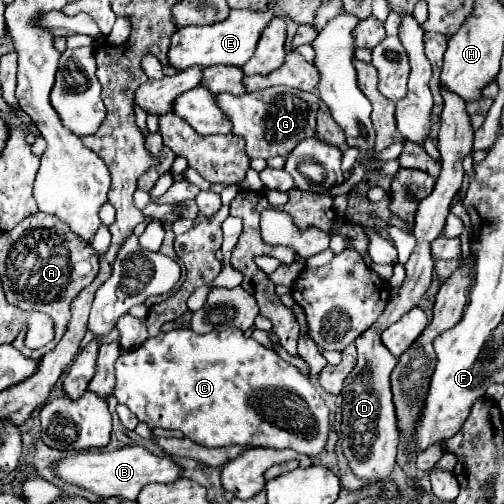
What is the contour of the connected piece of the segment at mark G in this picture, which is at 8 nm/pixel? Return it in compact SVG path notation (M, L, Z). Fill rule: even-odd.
M272 86L260 92L242 96L228 96L228 92L216 96L216 104L222 114L232 122L232 134L246 140L246 154L250 158L288 156L292 148L306 136L316 136L316 112L318 96L288 86Z

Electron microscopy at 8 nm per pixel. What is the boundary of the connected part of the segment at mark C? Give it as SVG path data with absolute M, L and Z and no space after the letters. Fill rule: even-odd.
M174 328L168 332L160 332L154 338L148 338L140 348L124 352L118 360L116 360L116 386L114 386L114 396L120 404L128 406L132 414L136 414L136 418L144 424L148 424L150 428L164 428L164 430L180 430L186 438L190 438L192 442L200 444L200 446L256 446L256 448L274 448L274 450L296 450L300 454L306 456L318 456L326 442L328 442L328 434L330 434L330 410L324 404L322 396L318 394L318 390L310 384L308 376L302 374L296 366L284 362L274 350L264 348L262 344L258 344L254 338L246 338L244 332L240 328L228 328L224 332L210 332L210 334L194 334L190 328Z

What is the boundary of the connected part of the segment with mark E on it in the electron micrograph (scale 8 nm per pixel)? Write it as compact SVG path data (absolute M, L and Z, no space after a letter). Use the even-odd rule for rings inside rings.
M232 10L230 16L224 22L212 24L212 26L188 26L180 28L170 38L168 48L168 62L176 70L186 70L192 66L208 68L216 64L226 66L244 66L248 58L252 58L252 52L256 50L256 40L268 20L274 18L274 12L258 12L258 10Z

